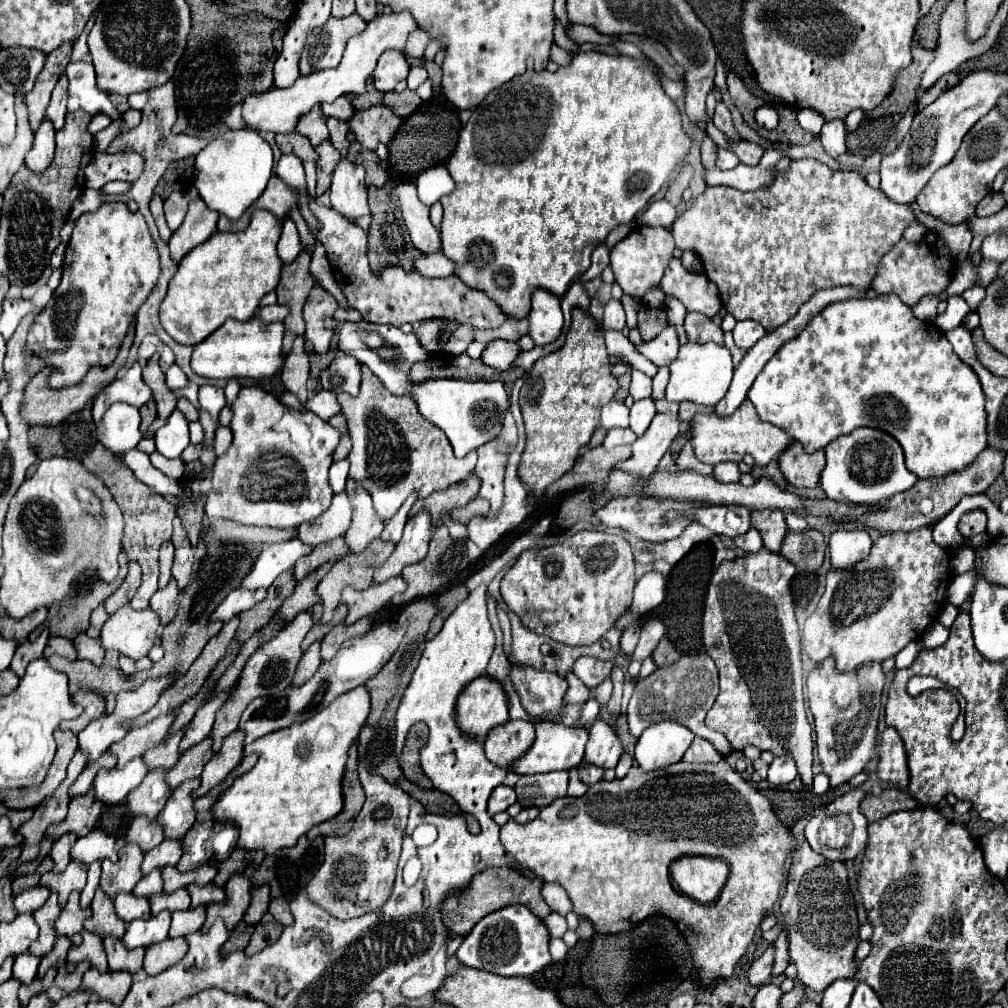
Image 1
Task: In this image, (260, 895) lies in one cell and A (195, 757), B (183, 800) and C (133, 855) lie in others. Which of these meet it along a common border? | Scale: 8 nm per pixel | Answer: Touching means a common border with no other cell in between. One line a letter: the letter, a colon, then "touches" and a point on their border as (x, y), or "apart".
A: apart
B: apart
C: apart

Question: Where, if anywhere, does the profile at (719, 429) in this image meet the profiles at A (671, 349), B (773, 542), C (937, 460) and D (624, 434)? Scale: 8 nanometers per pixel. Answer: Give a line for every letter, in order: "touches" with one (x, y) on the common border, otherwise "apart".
A: apart
B: apart
C: touches (767, 421)
D: apart

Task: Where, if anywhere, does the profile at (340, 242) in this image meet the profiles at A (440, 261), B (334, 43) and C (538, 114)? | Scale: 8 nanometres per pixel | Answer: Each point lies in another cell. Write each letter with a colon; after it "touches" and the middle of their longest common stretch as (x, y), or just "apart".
A: touches (432, 277)
B: apart
C: touches (484, 293)

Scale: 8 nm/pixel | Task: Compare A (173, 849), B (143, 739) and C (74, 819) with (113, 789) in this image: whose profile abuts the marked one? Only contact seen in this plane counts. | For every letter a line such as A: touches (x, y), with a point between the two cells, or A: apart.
A: apart
B: touches (129, 761)
C: touches (97, 800)

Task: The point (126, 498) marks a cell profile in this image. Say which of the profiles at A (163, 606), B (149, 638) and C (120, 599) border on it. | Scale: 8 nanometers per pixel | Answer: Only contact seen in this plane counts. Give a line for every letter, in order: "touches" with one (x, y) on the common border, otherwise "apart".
A: touches (151, 597)
B: touches (138, 609)
C: touches (141, 578)

